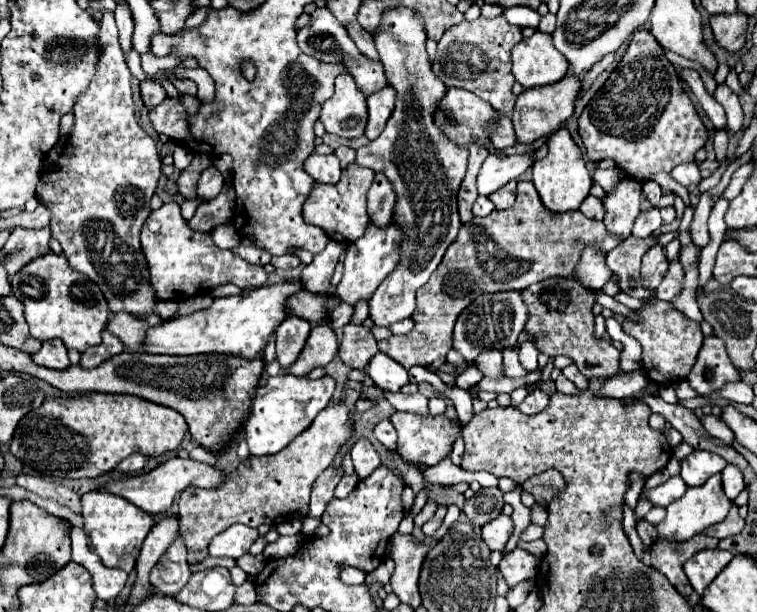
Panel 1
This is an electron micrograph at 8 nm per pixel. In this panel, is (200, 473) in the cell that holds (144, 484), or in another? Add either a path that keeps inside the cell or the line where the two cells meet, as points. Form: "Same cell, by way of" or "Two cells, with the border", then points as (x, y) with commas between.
Same cell, by way of (172, 478)

